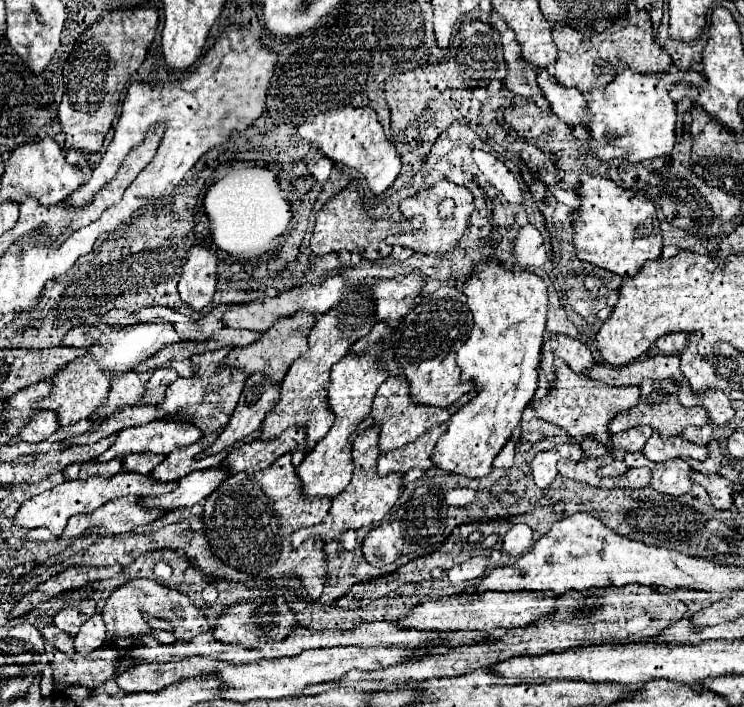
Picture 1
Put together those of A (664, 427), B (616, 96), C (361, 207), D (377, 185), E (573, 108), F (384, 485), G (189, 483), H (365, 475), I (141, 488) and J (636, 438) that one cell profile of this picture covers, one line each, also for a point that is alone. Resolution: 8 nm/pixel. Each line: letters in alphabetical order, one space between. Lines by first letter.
A
B
C
D
E
F H
G
I
J

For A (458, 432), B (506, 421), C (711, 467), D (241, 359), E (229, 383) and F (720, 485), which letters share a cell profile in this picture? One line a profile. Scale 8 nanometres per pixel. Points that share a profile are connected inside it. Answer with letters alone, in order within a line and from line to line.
A B
C
D
E
F

